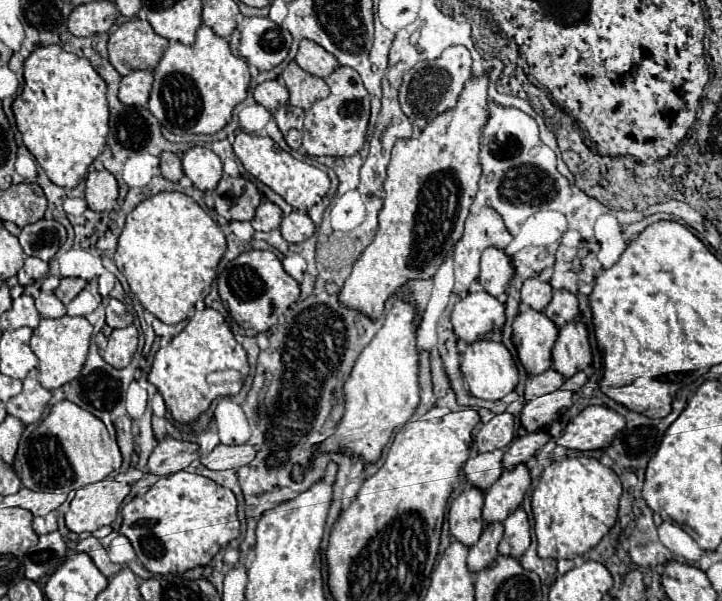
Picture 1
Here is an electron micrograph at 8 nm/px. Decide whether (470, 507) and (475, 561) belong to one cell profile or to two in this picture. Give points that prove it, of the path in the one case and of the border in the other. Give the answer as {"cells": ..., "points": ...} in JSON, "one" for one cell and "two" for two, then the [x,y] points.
{"cells":"two","points":[[469,548],[473,547],[473,545],[477,543],[477,541],[481,538],[482,532],[484,531],[486,524]]}

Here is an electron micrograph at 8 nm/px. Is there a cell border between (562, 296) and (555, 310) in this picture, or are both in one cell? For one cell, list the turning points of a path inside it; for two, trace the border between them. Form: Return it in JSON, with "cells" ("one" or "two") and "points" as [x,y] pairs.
{"cells":"one","points":[[557,303]]}

